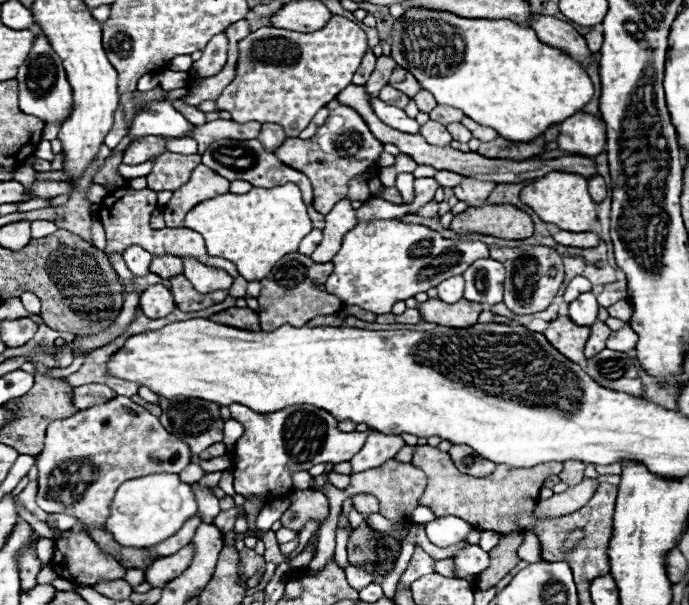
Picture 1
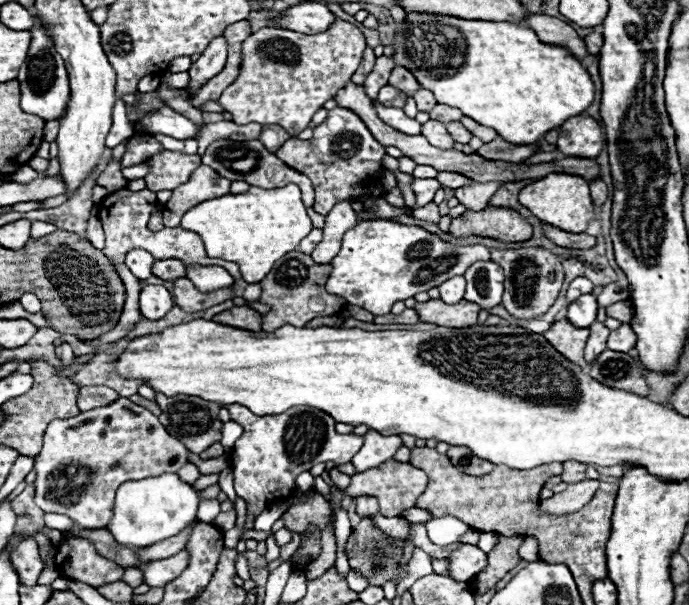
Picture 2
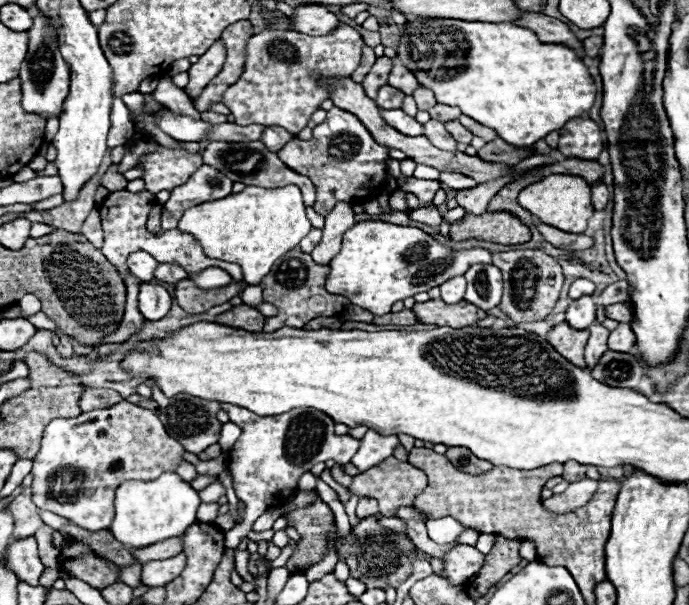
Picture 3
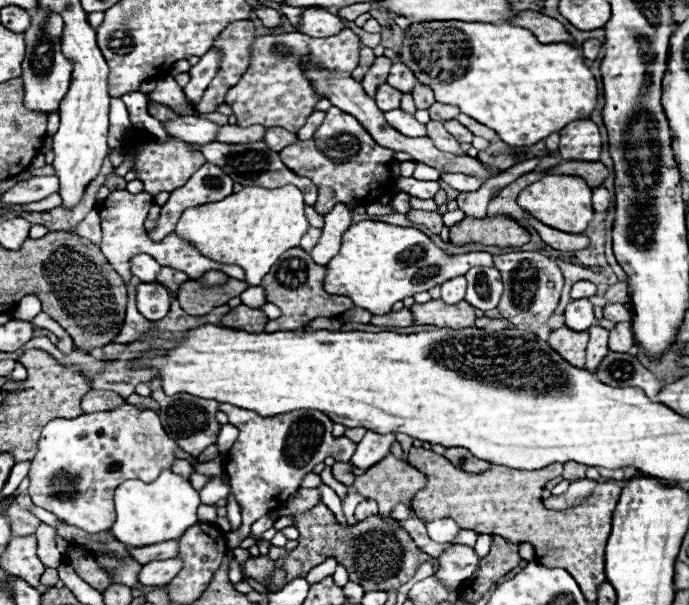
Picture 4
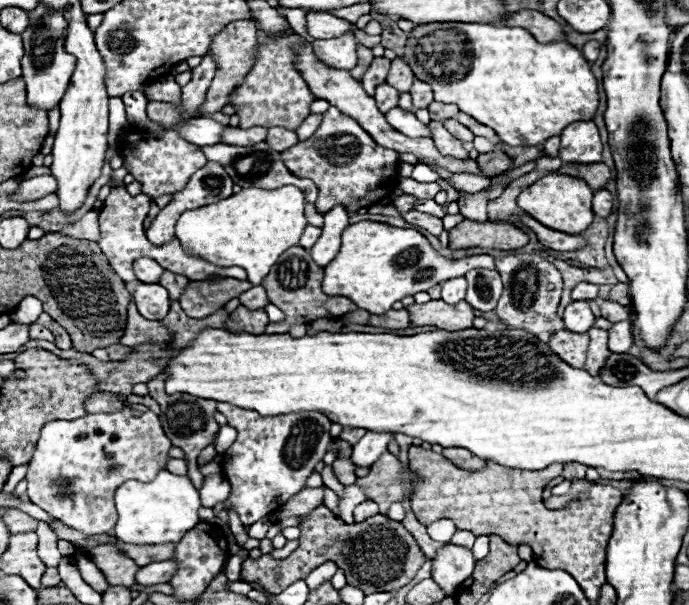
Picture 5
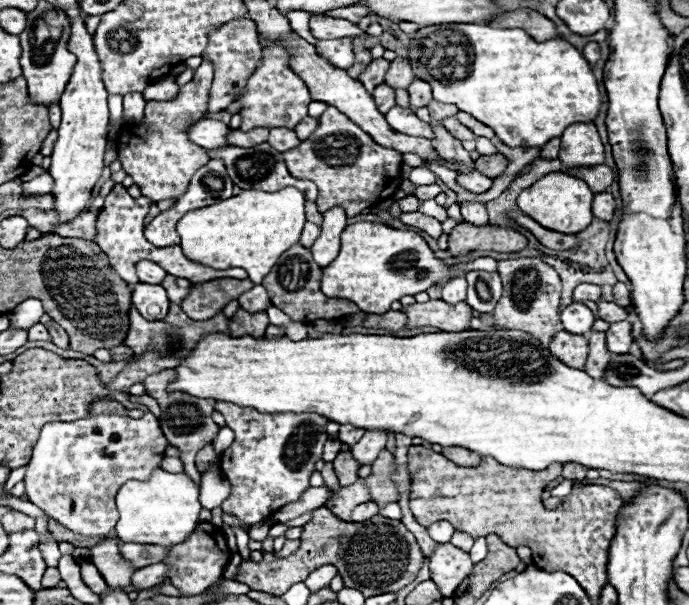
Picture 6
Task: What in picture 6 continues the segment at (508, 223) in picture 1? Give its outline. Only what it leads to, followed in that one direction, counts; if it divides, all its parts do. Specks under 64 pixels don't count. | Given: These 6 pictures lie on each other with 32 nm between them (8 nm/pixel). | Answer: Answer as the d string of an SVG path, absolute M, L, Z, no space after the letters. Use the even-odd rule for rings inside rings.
M458 224L448 236L448 252L452 256L466 254L472 250L496 250L496 252L518 252L528 244L526 236L514 228L498 228L492 224L474 226Z

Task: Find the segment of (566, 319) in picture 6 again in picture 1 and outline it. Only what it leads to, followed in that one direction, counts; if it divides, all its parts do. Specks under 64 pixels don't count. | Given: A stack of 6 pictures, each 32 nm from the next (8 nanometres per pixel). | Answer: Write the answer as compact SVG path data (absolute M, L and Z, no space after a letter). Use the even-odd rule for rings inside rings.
M584 292L584 294L580 294L574 302L570 302L568 316L570 316L576 324L580 324L580 326L590 326L590 324L594 324L596 316L598 316L596 294L594 294L594 292Z

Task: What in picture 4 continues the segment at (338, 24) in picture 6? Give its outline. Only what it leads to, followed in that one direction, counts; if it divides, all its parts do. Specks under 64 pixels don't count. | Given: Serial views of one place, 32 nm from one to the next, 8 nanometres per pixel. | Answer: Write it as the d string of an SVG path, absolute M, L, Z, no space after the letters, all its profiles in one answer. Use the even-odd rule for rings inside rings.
M304 8L300 14L300 24L298 24L300 32L308 34L308 36L332 36L336 32L340 32L342 28L346 28L346 24L332 12L328 12L326 8Z

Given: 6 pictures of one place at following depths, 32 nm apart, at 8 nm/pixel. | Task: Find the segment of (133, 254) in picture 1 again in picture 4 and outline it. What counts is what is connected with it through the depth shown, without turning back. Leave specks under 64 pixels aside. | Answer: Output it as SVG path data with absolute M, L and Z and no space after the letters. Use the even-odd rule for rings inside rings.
M136 254L136 256L132 256L132 260L130 260L130 268L132 268L132 274L134 274L140 282L144 282L144 280L154 282L160 264L156 264L156 260L152 260L152 256L148 256L148 254Z

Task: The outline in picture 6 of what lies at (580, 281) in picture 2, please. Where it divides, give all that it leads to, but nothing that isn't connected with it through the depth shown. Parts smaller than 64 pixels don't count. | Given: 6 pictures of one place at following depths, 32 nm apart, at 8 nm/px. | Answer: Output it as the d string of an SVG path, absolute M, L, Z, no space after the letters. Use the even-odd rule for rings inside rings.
M578 284L576 286L576 290L574 290L574 296L572 296L576 302L578 300L594 300L594 302L598 302L600 300L600 286L596 286L596 284Z

